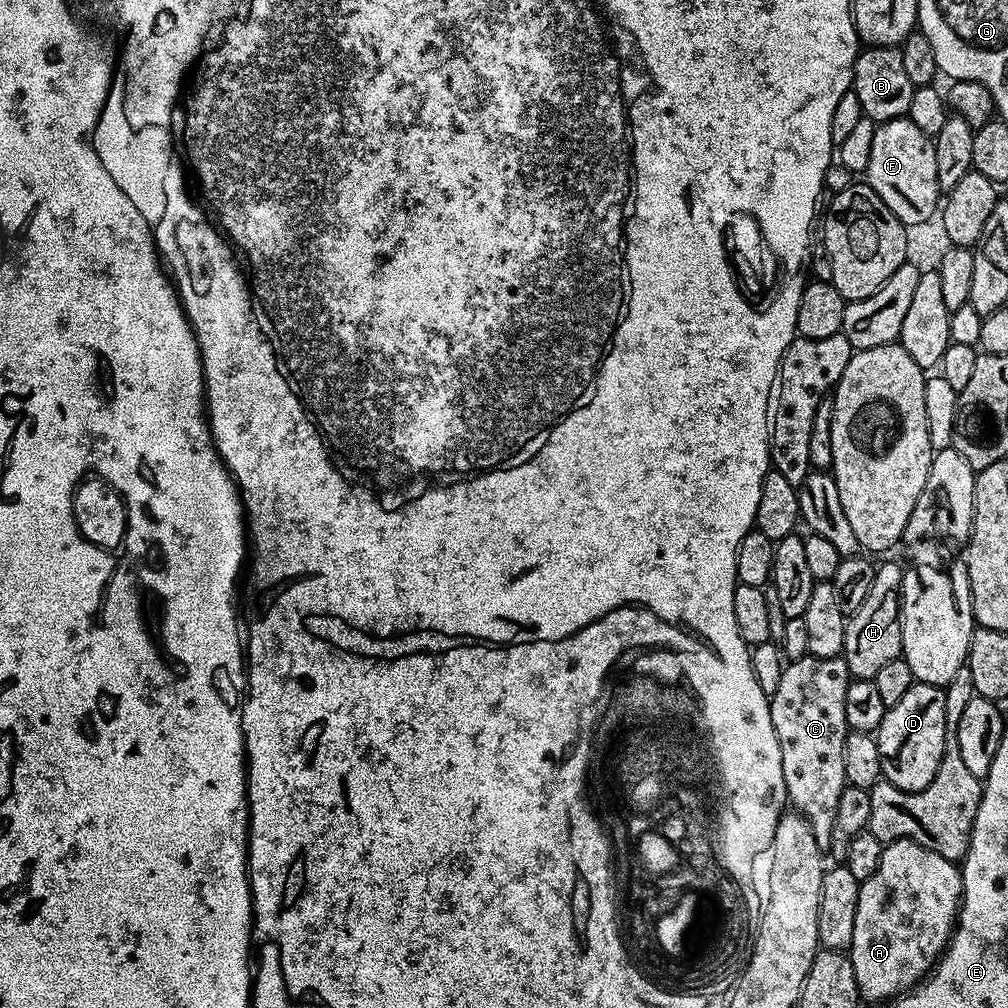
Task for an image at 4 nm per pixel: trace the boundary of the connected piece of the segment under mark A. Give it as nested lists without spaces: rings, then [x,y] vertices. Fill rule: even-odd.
[[[893,840],[885,844],[878,868],[870,878],[862,881],[858,894],[858,914],[854,914],[854,938],[850,955],[854,978],[860,987],[861,997],[868,1000],[891,1002],[905,992],[911,992],[921,980],[933,971],[937,960],[944,954],[952,938],[964,894],[961,869],[942,854],[926,850],[913,840]]]

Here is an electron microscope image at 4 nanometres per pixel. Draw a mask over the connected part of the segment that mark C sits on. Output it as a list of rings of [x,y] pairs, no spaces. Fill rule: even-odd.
[[[843,655],[834,658],[804,656],[785,663],[782,682],[770,697],[772,725],[782,750],[783,791],[793,809],[810,826],[821,850],[834,844],[834,814],[846,786],[842,754],[850,731],[846,722],[848,667]]]

